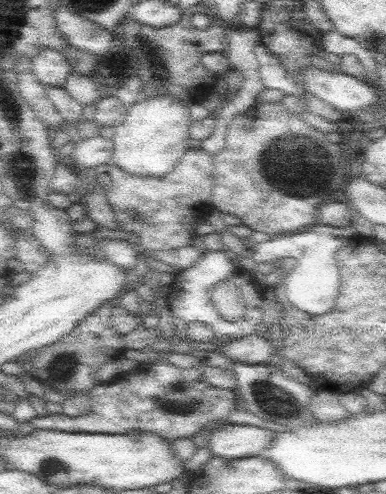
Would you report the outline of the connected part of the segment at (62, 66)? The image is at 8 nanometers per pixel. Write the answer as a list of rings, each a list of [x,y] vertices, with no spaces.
[[[43,47],[32,58],[33,71],[37,75],[39,83],[47,87],[65,87],[65,81],[71,73],[71,66],[65,53],[57,49]]]

